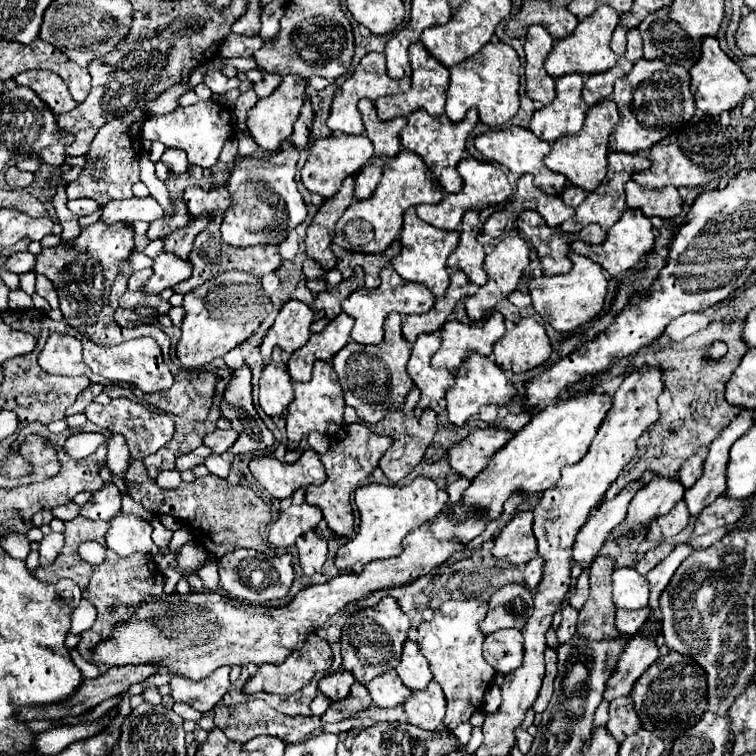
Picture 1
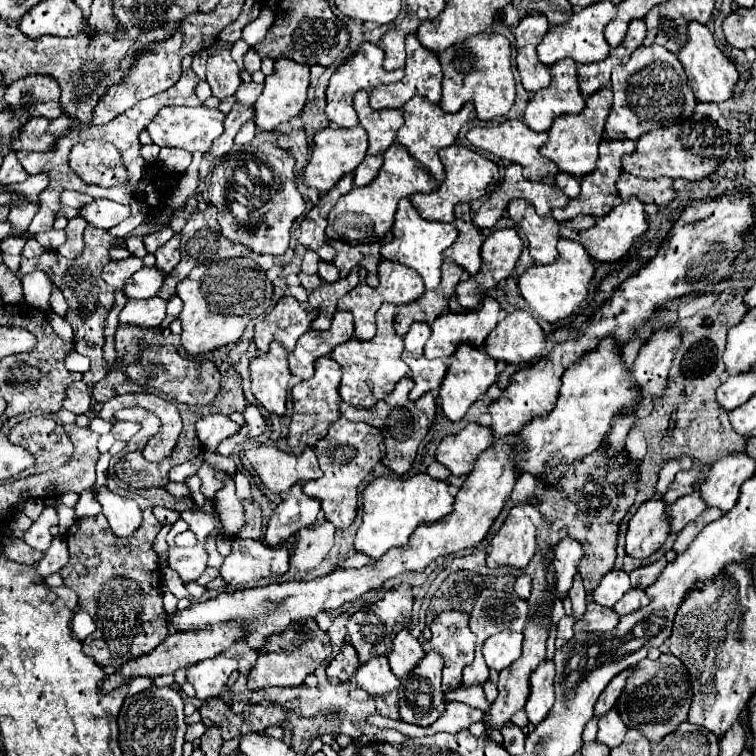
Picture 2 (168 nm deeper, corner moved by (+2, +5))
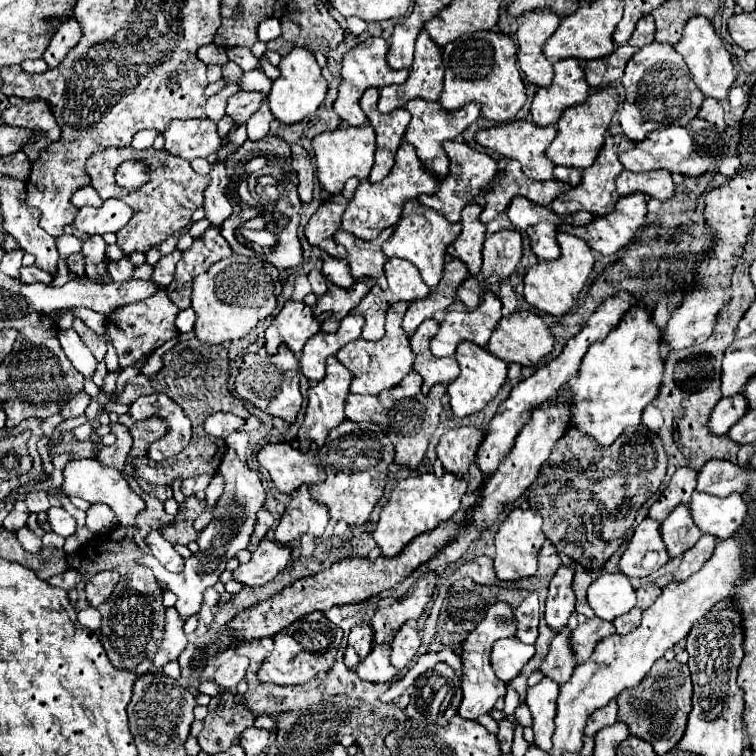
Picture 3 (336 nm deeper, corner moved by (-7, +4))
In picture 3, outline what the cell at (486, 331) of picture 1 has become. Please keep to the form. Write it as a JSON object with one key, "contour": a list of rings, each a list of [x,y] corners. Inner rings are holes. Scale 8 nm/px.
{"contour":[[[486,292],[478,308],[464,312],[446,312],[446,318],[442,320],[438,334],[430,342],[432,354],[440,358],[454,356],[456,346],[464,340],[470,340],[478,346],[486,346],[502,318],[500,308],[500,298],[492,292]]]}

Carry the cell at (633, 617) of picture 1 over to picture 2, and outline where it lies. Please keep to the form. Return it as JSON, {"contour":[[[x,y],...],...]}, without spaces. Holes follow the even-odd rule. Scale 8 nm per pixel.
{"contour":[[[595,601],[587,603],[587,613],[575,621],[573,631],[595,631],[595,633],[603,633],[603,631],[613,631],[613,627],[619,623],[619,617],[613,609],[609,607],[601,607]]]}

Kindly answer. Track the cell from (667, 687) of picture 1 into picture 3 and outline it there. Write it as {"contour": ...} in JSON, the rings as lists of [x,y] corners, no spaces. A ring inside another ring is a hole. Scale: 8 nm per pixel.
{"contour":[[[660,658],[638,686],[624,690],[616,700],[620,706],[618,720],[628,724],[630,734],[652,742],[654,752],[664,754],[666,750],[672,750],[684,736],[686,720],[692,710],[690,670],[686,664]]]}

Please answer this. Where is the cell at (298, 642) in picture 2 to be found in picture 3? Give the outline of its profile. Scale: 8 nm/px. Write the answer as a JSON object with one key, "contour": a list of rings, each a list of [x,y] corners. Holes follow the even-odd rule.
{"contour":[[[322,612],[308,614],[308,616],[292,622],[288,628],[280,630],[274,636],[274,650],[262,662],[262,666],[258,670],[258,680],[270,682],[270,684],[280,684],[280,686],[304,684],[304,682],[316,678],[316,674],[332,668],[340,642],[342,642],[342,630],[338,626],[334,626]]]}

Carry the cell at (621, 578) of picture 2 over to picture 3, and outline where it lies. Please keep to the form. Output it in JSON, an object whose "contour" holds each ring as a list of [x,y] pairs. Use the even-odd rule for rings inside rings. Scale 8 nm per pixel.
{"contour":[[[600,574],[588,588],[588,604],[596,616],[614,620],[636,606],[636,592],[624,574]]]}

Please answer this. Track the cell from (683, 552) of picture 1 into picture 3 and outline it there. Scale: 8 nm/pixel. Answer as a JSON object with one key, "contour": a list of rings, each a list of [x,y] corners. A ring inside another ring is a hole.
{"contour":[[[632,608],[630,612],[618,616],[618,620],[614,620],[614,626],[616,626],[616,634],[626,634],[630,632],[630,628],[636,628],[640,624],[640,612],[638,608]]]}

